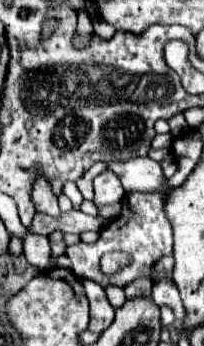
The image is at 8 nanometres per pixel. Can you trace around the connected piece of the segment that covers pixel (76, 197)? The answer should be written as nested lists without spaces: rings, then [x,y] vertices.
[[[68,181],[68,183],[64,183],[64,187],[62,187],[62,193],[74,203],[74,207],[76,209],[80,209],[80,203],[84,201],[84,197],[82,197],[82,193],[78,191],[78,187],[76,187],[76,183],[72,183],[72,181]]]

